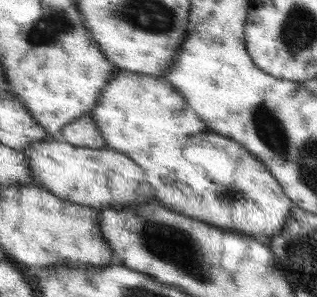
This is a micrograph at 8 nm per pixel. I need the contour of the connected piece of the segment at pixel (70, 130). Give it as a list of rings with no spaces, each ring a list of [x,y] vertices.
[[[90,113],[75,119],[62,129],[61,140],[75,146],[84,146],[92,149],[105,148],[105,139],[98,130],[95,119]]]

